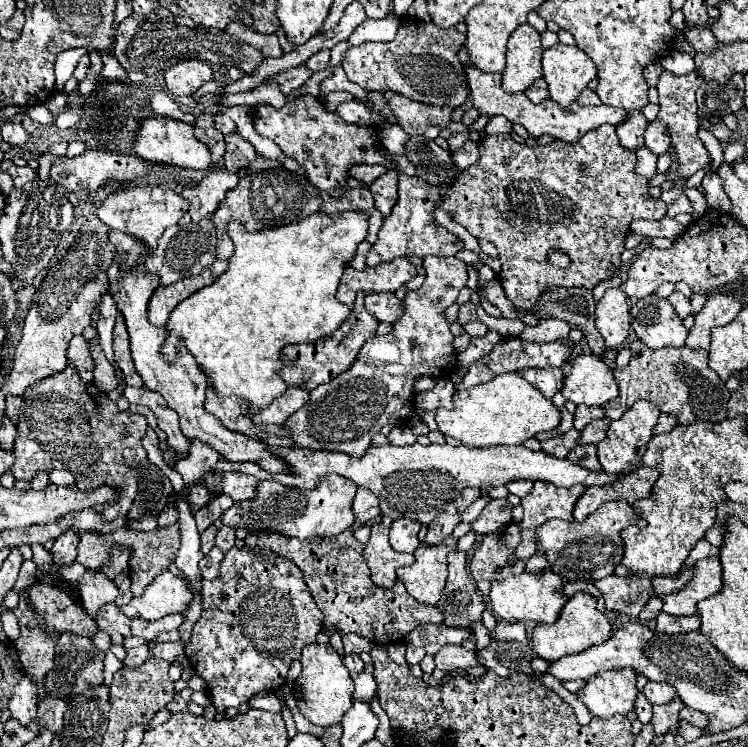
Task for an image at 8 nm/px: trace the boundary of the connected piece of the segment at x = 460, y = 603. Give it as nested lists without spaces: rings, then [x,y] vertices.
[[[455,550],[449,554],[449,578],[441,600],[437,602],[437,608],[443,614],[445,626],[467,628],[473,622],[481,620],[485,602],[477,590],[473,576],[469,576],[465,552]]]

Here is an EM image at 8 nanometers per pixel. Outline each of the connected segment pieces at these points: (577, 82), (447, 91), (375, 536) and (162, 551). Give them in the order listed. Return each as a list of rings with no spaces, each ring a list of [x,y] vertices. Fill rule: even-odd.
[[[557,44],[543,52],[543,78],[549,84],[551,100],[561,108],[571,106],[595,74],[593,60],[577,46]]]
[[[407,20],[401,24],[395,40],[387,44],[365,42],[361,46],[353,46],[347,52],[343,70],[347,72],[349,80],[367,90],[391,90],[429,106],[457,108],[469,98],[465,66],[457,56],[463,44],[465,34],[457,32],[455,28],[443,30],[433,22]]]
[[[381,524],[373,526],[369,542],[365,544],[365,550],[363,550],[363,556],[367,558],[367,564],[371,570],[371,580],[375,586],[381,586],[381,588],[393,588],[393,584],[397,582],[395,570],[405,564],[413,564],[415,560],[413,554],[393,550],[387,534],[389,530],[385,530]]]
[[[167,526],[167,528],[157,528],[151,532],[133,532],[129,528],[119,528],[117,532],[111,534],[115,544],[121,544],[125,548],[131,550],[131,592],[133,596],[141,596],[145,586],[151,584],[163,570],[167,570],[167,566],[175,560],[177,550],[181,546],[181,534],[179,534],[179,526]]]

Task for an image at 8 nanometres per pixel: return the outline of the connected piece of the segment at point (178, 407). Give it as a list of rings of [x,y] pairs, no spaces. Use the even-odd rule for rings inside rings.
[[[109,232],[109,240],[111,244],[117,248],[117,258],[113,260],[113,264],[107,270],[109,276],[109,286],[111,286],[111,294],[117,302],[117,308],[121,310],[121,314],[125,316],[125,324],[129,330],[129,338],[131,338],[131,354],[133,354],[133,362],[135,368],[139,372],[139,376],[143,378],[143,384],[153,390],[159,392],[161,396],[165,396],[169,408],[173,408],[179,414],[179,424],[181,424],[181,432],[191,438],[191,440],[201,440],[207,446],[215,448],[227,462],[255,462],[261,468],[265,468],[265,472],[273,472],[273,474],[289,474],[289,464],[285,460],[281,460],[277,454],[273,454],[269,450],[267,444],[247,438],[239,432],[231,432],[227,430],[213,414],[209,414],[203,408],[205,402],[205,390],[207,390],[207,380],[205,374],[201,372],[201,368],[197,366],[197,362],[193,360],[193,356],[189,356],[187,352],[181,352],[181,356],[177,356],[177,360],[173,364],[165,364],[161,360],[159,348],[165,340],[165,328],[157,328],[151,326],[147,320],[147,302],[153,294],[153,290],[157,288],[157,280],[155,276],[149,276],[143,268],[143,264],[139,264],[137,268],[133,268],[133,272],[129,272],[129,276],[121,276],[121,268],[135,264],[141,256],[145,256],[145,248],[141,248],[141,244],[137,244],[137,240],[131,240],[131,236],[125,236],[123,232]]]

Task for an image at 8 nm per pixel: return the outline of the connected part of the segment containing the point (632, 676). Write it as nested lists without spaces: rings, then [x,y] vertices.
[[[631,668],[607,670],[589,678],[587,686],[577,692],[579,700],[595,718],[611,718],[613,714],[629,714],[637,700],[637,672]]]

